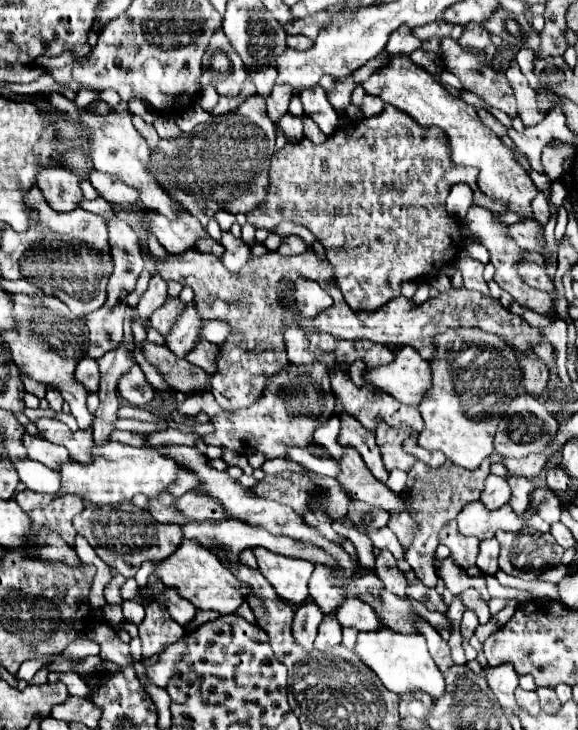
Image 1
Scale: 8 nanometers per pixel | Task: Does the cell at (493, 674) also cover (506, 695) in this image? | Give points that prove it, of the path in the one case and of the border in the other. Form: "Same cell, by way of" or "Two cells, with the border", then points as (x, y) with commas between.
Same cell, by way of (501, 696)

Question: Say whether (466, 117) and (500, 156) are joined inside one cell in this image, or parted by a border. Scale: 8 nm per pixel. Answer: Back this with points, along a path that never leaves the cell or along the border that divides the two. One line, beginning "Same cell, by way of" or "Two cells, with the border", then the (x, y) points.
Same cell, by way of (477, 139)

